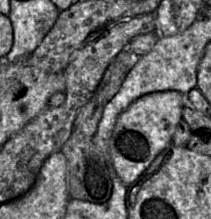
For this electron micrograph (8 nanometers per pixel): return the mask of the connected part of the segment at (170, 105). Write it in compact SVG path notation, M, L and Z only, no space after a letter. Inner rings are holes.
M158 91L142 96L119 115L109 140L109 153L117 175L126 186L133 184L153 160L172 144L176 125L183 119L182 113L186 104L187 95L178 91Z

